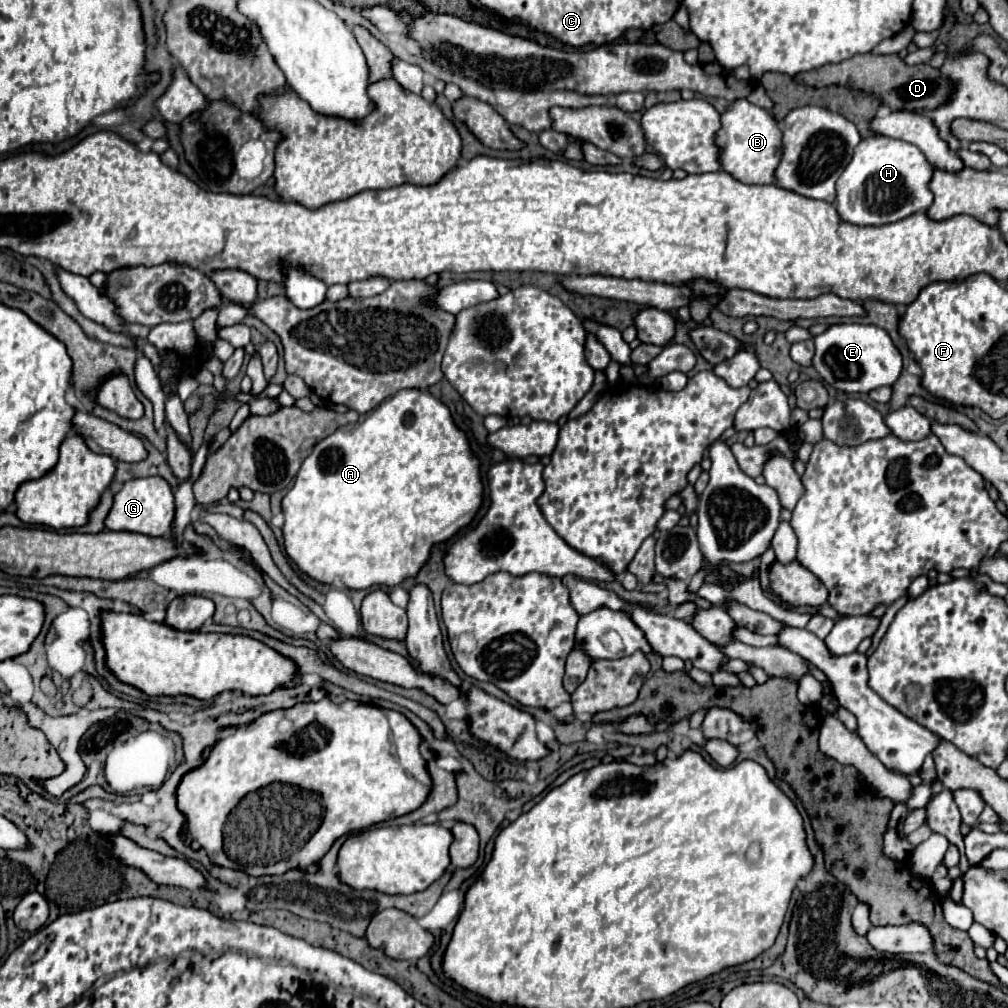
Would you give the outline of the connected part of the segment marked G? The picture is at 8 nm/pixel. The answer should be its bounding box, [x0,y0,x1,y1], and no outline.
[105,477,175,537]

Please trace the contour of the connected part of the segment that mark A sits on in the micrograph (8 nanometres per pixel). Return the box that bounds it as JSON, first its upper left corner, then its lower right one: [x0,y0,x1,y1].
[281,389,483,589]

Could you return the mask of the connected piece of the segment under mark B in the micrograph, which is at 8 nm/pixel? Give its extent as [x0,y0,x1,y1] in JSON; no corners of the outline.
[715,99,783,185]

